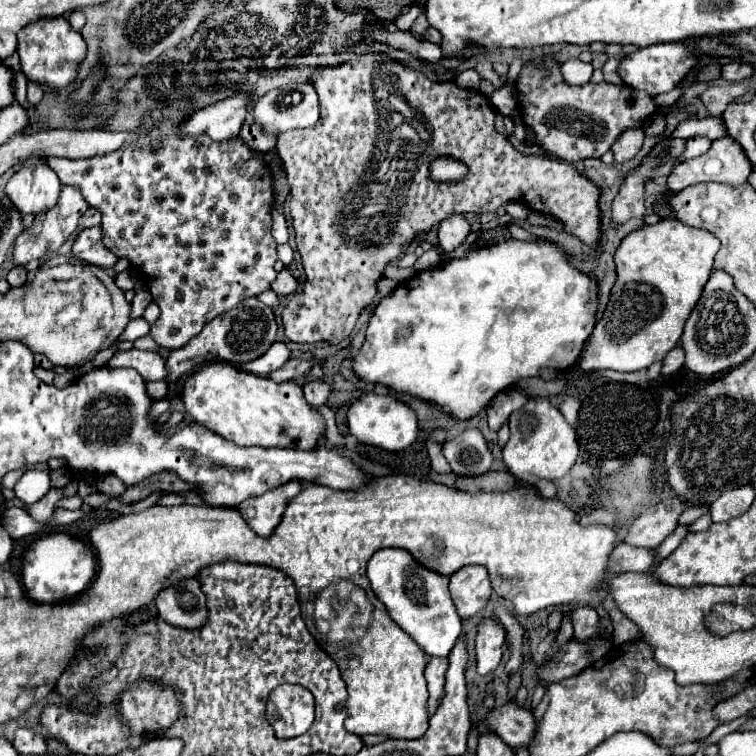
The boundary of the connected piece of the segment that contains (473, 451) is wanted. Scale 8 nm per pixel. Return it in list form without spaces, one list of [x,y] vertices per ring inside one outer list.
[[[466,429],[442,445],[442,453],[456,477],[476,477],[490,469],[492,451],[478,429]]]

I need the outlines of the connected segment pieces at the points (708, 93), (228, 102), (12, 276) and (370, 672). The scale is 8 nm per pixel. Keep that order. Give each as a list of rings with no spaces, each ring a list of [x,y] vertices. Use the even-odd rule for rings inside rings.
[[[750,79],[740,81],[740,83],[724,83],[724,85],[710,85],[706,91],[700,93],[700,101],[704,103],[704,107],[708,109],[710,115],[720,117],[726,109],[726,105],[730,101],[734,101],[736,97],[744,95],[746,91],[750,91]]]
[[[244,91],[204,109],[198,109],[182,123],[182,135],[206,133],[214,141],[236,137],[246,119],[246,107],[250,103],[250,97],[252,93]]]
[[[14,267],[14,269],[8,273],[6,281],[8,281],[12,287],[22,287],[24,281],[26,281],[26,269],[24,269],[24,267]]]
[[[378,599],[376,611],[372,611],[372,627],[368,627],[368,635],[360,639],[360,643],[346,647],[346,653],[342,649],[332,653],[348,689],[348,699],[342,707],[348,711],[344,725],[350,733],[390,735],[396,739],[420,739],[426,733],[426,653],[390,619],[386,607],[382,607]]]

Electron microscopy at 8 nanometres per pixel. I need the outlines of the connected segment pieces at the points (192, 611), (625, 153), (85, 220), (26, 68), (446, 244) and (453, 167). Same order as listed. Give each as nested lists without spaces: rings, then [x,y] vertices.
[[[182,579],[156,597],[158,615],[176,627],[196,627],[200,629],[206,623],[206,597],[196,579]]]
[[[628,129],[628,131],[624,131],[616,139],[616,143],[612,147],[616,163],[624,163],[624,161],[632,159],[640,151],[642,141],[644,141],[644,131],[642,129]]]
[[[90,207],[90,209],[82,215],[82,219],[80,219],[80,227],[82,227],[82,229],[88,229],[88,227],[94,227],[94,225],[100,225],[100,219],[102,219],[100,211],[96,211],[96,209]]]
[[[38,19],[18,33],[18,55],[20,71],[28,81],[46,85],[50,89],[62,89],[76,79],[78,67],[86,57],[86,43],[82,35],[70,27],[68,19]]]
[[[452,215],[452,217],[444,219],[440,223],[440,231],[438,231],[440,249],[444,253],[452,253],[456,247],[460,247],[466,241],[470,231],[472,231],[472,227],[464,215]]]
[[[436,159],[432,161],[432,169],[430,169],[430,175],[436,179],[436,181],[456,181],[456,179],[462,179],[464,173],[468,169],[456,161],[456,159]]]

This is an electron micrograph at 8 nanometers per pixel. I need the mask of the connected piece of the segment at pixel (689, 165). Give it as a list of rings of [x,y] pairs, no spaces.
[[[724,137],[724,139],[716,139],[712,143],[712,147],[708,149],[708,153],[696,157],[696,159],[690,159],[690,161],[684,161],[680,163],[670,175],[668,175],[668,181],[666,181],[666,189],[670,193],[680,193],[682,189],[690,187],[690,185],[698,185],[698,183],[708,183],[708,181],[716,181],[716,183],[730,183],[730,185],[742,185],[748,181],[752,173],[752,163],[750,159],[744,155],[742,147],[732,139],[732,137]]]

